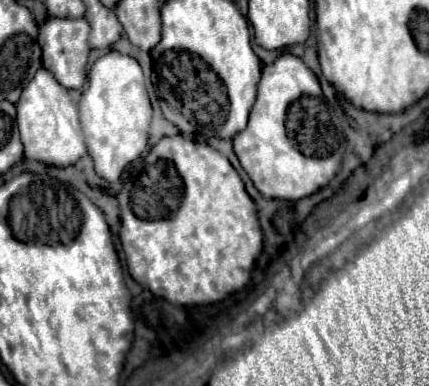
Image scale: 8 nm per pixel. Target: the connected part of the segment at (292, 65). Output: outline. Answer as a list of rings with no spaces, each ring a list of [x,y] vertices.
[[[283,54],[271,66],[263,66],[249,124],[233,138],[233,150],[265,198],[301,200],[329,184],[337,174],[343,146],[329,122],[319,80],[301,58]]]

